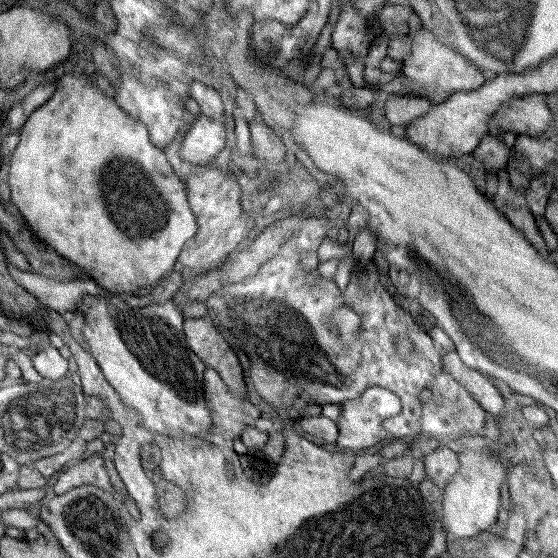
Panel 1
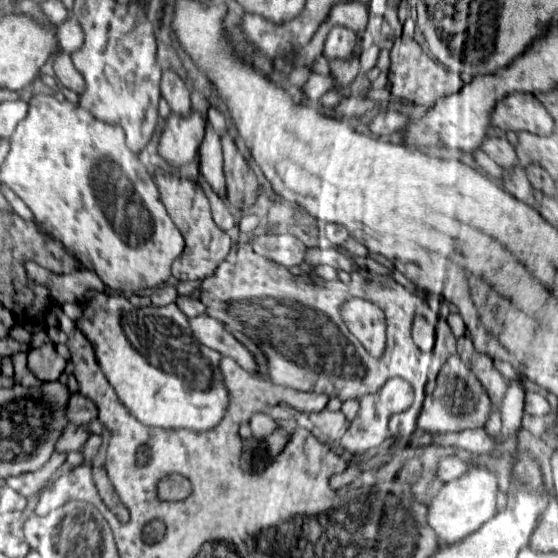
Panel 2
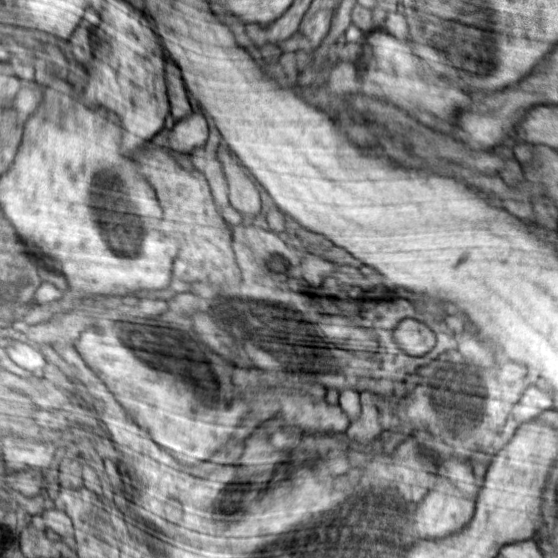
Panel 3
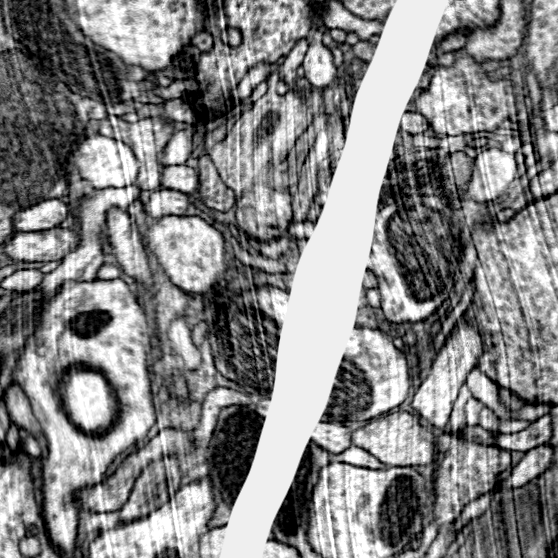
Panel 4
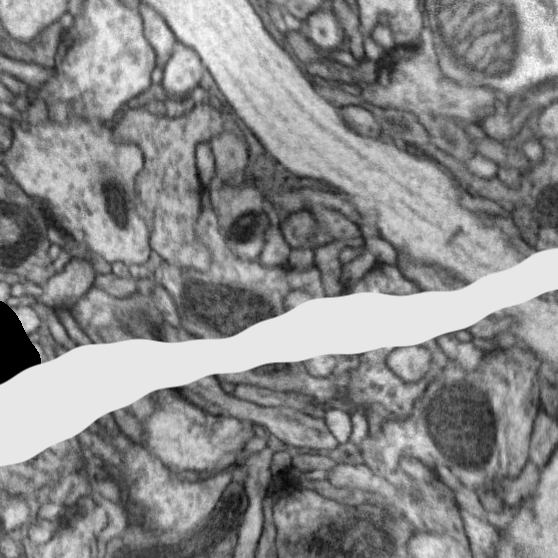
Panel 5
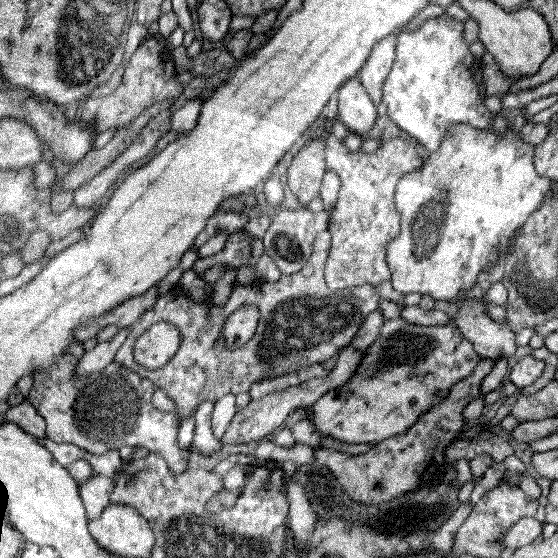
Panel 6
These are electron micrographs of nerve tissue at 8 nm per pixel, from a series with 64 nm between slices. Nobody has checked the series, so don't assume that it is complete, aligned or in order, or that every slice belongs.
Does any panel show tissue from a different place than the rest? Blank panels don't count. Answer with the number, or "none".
4

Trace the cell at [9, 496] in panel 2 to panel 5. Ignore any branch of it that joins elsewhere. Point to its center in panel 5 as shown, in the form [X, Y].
[9, 549]

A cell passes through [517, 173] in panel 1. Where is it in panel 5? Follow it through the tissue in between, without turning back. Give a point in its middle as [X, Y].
[523, 216]

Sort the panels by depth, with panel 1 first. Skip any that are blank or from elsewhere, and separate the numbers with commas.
1, 2, 3, 6, 5

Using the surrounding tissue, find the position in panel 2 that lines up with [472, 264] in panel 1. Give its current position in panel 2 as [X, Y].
[499, 251]

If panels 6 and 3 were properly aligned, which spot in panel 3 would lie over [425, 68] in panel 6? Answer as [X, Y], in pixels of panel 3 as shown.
[136, 66]

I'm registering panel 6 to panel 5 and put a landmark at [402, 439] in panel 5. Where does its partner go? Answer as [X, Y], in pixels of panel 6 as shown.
[162, 432]

